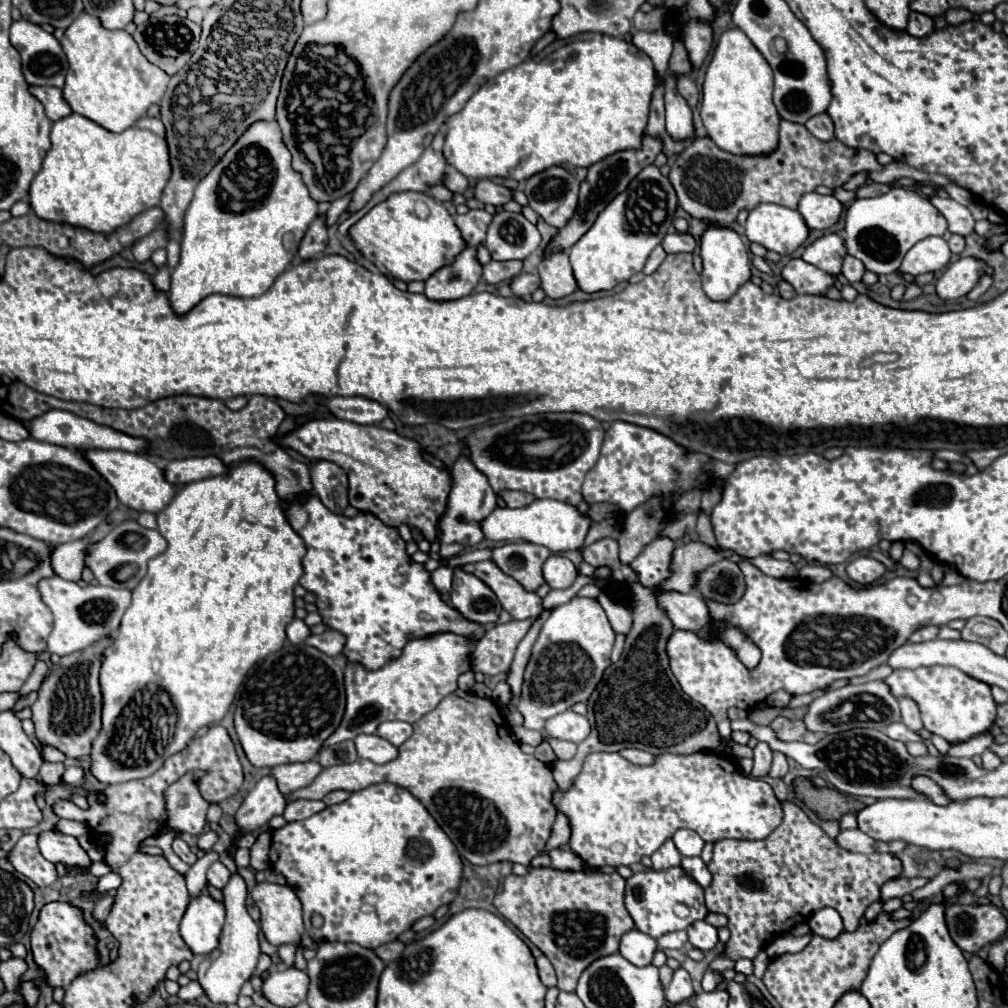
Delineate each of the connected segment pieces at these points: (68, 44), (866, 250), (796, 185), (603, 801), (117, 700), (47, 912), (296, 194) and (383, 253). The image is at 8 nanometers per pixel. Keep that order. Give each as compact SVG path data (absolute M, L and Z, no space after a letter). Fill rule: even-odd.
M82 13L66 29L60 45L70 63L66 85L62 89L64 101L74 113L84 115L112 133L122 133L142 119L148 107L158 103L168 87L170 77L140 55L132 35L126 31L108 31L88 13Z
M892 187L888 193L872 199L856 199L846 213L844 243L852 257L860 259L868 271L888 275L898 271L904 255L922 239L936 235L942 237L948 229L940 211L922 197L916 189Z
M780 121L780 133L778 135L780 135L778 147L766 155L732 155L732 153L720 149L710 137L694 137L692 143L680 153L680 157L676 157L676 161L670 169L670 183L676 189L680 207L690 217L700 219L702 223L730 227L730 225L734 225L736 215L742 209L752 211L762 203L776 203L776 205L784 205L788 209L796 209L800 197L804 193L814 191L818 185L826 185L830 189L836 189L860 171L882 171L882 165L876 161L876 155L872 151L846 147L838 139L820 141L800 123Z
M702 751L692 755L658 755L650 767L634 765L620 753L590 753L570 791L562 793L558 789L554 793L554 805L570 819L570 849L590 867L640 863L644 855L652 855L682 827L696 831L708 843L716 843L720 839L766 839L782 819L782 805L764 779L738 773L734 757Z
M238 461L228 465L226 473L220 477L188 483L180 487L174 495L174 499L156 515L158 519L158 531L168 541L168 549L154 557L148 563L146 577L138 583L138 587L132 591L132 605L122 617L122 623L116 631L114 643L104 651L104 661L100 669L100 685L102 685L102 699L104 699L104 711L102 711L102 731L96 743L92 743L92 769L90 773L108 785L126 783L132 779L142 779L152 775L162 767L162 763L182 751L188 741L194 737L194 733L200 727L206 727L210 723L218 723L230 709L234 695L245 681L248 672L262 659L266 659L270 653L278 651L286 641L286 625L294 619L294 587L302 577L302 557L306 555L306 547L302 537L292 529L292 525L286 519L286 509L276 495L276 479L272 471L262 467L258 461Z
M52 901L40 909L38 923L30 933L30 951L34 955L36 965L44 971L46 983L56 987L66 987L78 975L88 973L100 967L100 953L98 953L98 937L94 929L84 921L82 909L72 903Z
M276 121L256 123L250 127L220 163L198 183L194 199L184 215L182 253L180 263L170 275L170 305L176 315L186 315L202 299L212 293L230 297L256 297L270 289L278 275L282 275L294 259L296 249L286 249L282 239L286 233L294 235L294 245L300 243L306 229L318 215L318 203L310 197L300 175L290 167L290 151L280 143L280 129Z
M412 191L390 195L384 203L370 209L350 229L350 237L358 251L370 259L382 275L404 283L426 281L438 269L454 263L458 253L468 247L446 207L426 193ZM418 203L424 205L426 213L418 213L418 207L414 207Z

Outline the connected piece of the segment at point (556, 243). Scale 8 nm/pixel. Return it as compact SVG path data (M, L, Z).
M644 135L644 143L642 149L638 151L618 151L616 155L610 155L608 159L602 159L600 163L594 163L592 167L588 167L588 177L586 181L580 183L580 201L578 201L578 209L574 213L574 217L562 227L558 229L558 233L550 239L550 243L544 249L544 257L550 257L554 253L562 253L566 249L570 249L582 235L584 231L588 231L588 227L592 227L592 223L596 221L596 217L600 215L600 211L604 211L604 207L618 195L622 193L630 181L646 167L652 165L656 155L662 151L662 141L660 139L652 139L648 135Z

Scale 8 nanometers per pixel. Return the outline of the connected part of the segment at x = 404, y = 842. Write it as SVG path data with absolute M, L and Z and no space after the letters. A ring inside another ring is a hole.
M378 783L356 791L340 805L326 807L304 821L286 823L274 831L270 865L288 879L288 885L298 887L296 895L304 907L304 925L314 941L352 941L366 949L394 941L416 919L448 905L456 897L462 877L462 859L454 843L410 791L392 783ZM312 913L324 917L320 929L312 927Z

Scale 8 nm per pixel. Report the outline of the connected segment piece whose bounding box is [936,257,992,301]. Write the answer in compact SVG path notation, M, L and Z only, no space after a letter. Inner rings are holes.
M962 257L950 263L944 275L936 283L938 297L948 299L948 301L964 297L978 283L978 277L982 271L992 275L990 267L986 267L982 261L976 261L972 257Z

